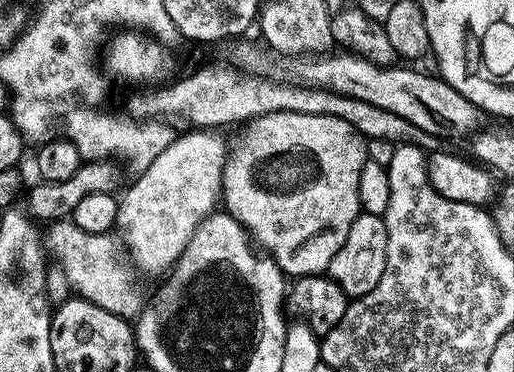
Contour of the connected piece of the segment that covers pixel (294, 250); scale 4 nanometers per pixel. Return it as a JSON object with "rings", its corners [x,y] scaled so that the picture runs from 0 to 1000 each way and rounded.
{"rings":[[[556,296],[486,317],[463,349],[430,462],[436,562],[558,742],[630,739],[652,677],[667,667],[683,602],[704,573],[698,462],[714,430],[714,374],[660,312]]]}

